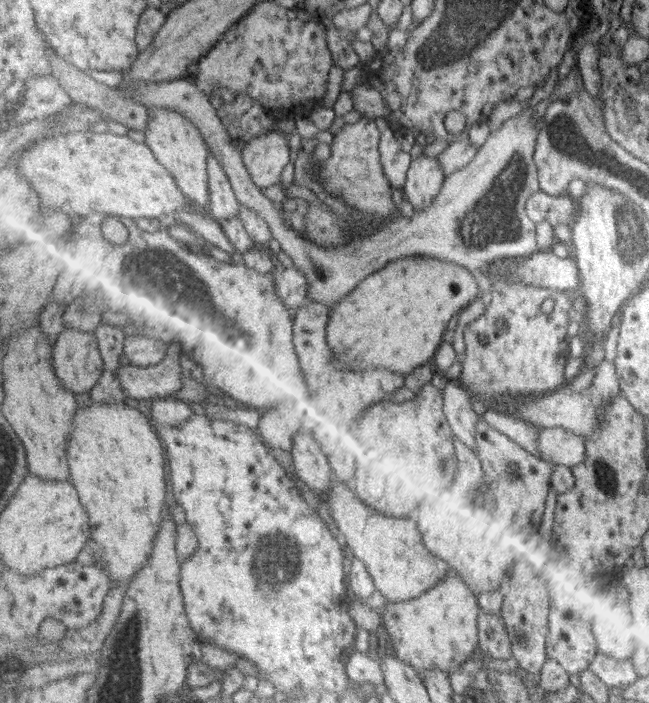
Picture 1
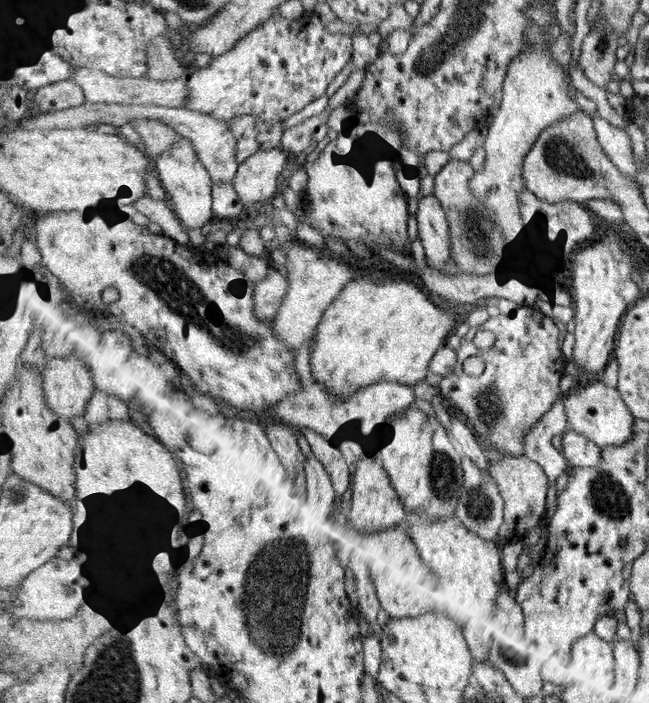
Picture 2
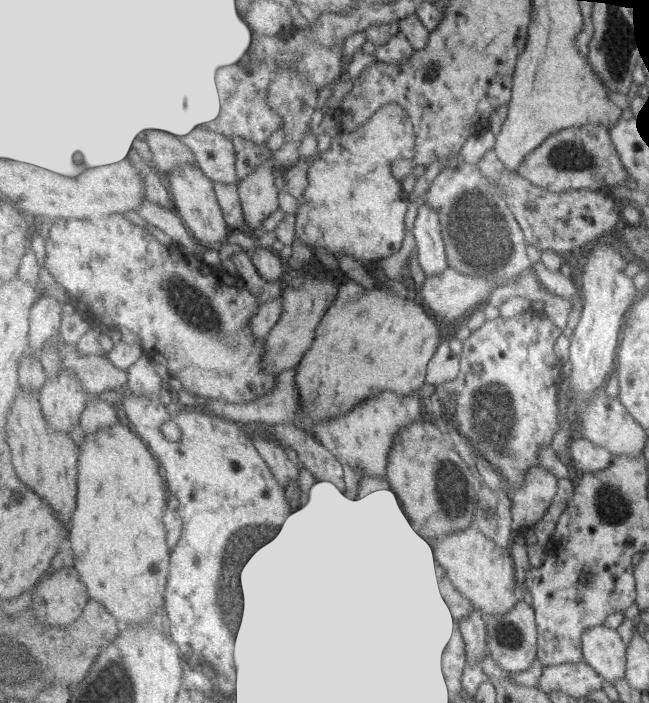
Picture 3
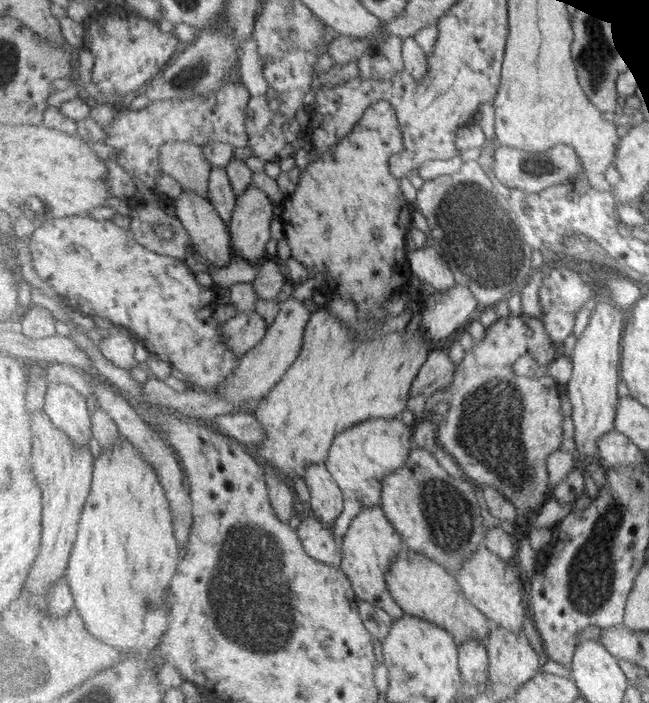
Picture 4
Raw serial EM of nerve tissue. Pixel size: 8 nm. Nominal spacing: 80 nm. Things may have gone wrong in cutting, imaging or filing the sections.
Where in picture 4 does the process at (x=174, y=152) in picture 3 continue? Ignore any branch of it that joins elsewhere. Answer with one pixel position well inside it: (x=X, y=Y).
(x=189, y=164)

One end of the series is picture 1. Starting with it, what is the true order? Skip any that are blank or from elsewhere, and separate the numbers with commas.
1, 2, 3, 4

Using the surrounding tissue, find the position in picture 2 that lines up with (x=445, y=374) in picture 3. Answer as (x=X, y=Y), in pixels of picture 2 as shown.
(x=443, y=370)

